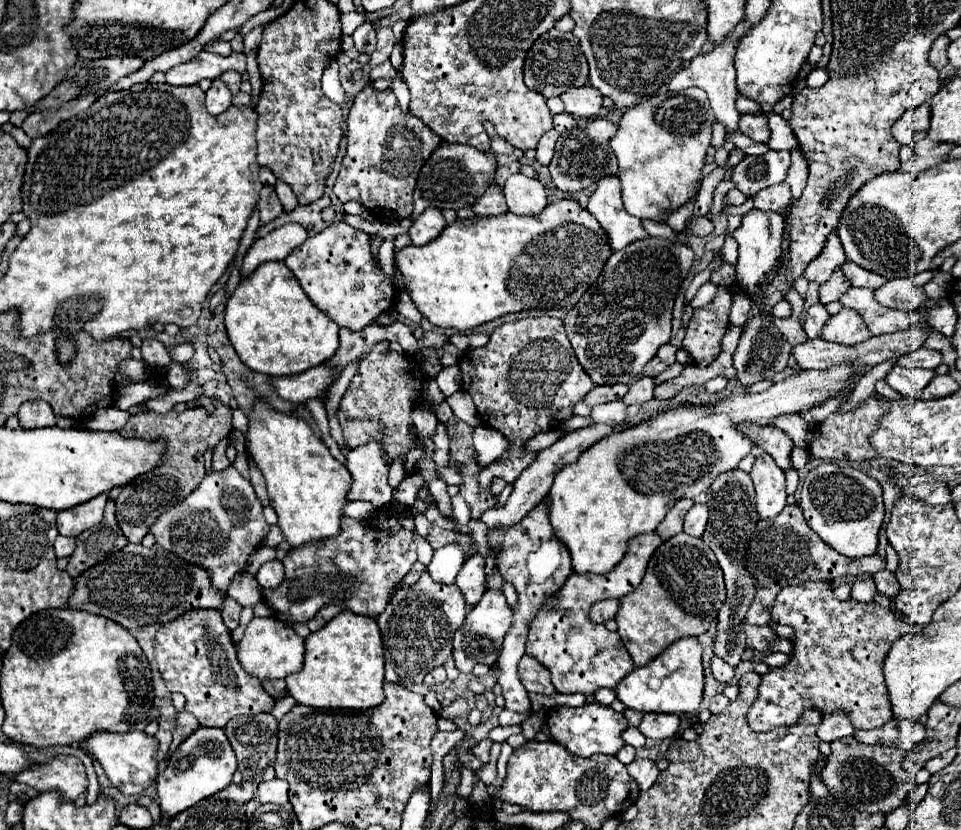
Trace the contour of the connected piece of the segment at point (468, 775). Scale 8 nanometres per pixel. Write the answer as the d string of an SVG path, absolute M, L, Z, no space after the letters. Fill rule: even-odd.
M462 766L461 781L456 793L462 796L461 798L468 799L478 781L478 776L472 770Z

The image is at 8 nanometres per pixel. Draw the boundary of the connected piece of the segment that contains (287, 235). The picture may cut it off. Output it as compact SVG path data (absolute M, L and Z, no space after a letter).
M294 222L272 230L264 238L258 238L244 258L242 276L248 276L250 272L254 272L254 268L258 268L264 262L284 260L296 246L306 242L306 238L308 238L308 230Z

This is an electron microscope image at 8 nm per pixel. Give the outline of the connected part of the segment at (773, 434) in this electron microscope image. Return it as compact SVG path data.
M738 424L738 430L746 432L756 446L764 448L764 452L768 452L782 470L792 468L790 450L792 450L794 444L792 444L790 436L784 430L780 430L778 426L758 428L758 424L748 424L748 426L746 424Z

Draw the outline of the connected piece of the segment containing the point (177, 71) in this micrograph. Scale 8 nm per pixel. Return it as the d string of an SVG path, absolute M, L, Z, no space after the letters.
M202 50L194 60L170 68L170 72L166 72L166 82L172 86L192 86L204 78L214 80L228 70L236 70L240 74L246 72L246 56L232 52L224 58Z

